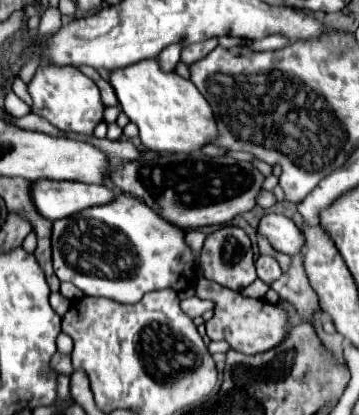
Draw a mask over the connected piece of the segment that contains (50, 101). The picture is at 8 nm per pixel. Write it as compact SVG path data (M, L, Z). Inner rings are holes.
M39 67L33 75L33 79L27 85L29 95L33 99L31 113L47 119L53 127L59 131L73 131L79 135L93 135L93 129L105 121L105 105L102 103L101 95L95 81L83 75L75 67Z

